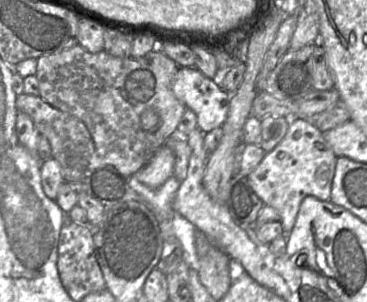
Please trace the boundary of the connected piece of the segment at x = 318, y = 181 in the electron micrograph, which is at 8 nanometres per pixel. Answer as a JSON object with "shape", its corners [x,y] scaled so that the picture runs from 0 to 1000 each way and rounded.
{"shape":[[[793,391],[774,457],[755,483],[722,507],[714,533],[676,583],[676,603],[719,679],[738,682],[763,712],[771,772],[790,772],[807,735],[817,675],[834,649],[856,649],[875,666],[896,666],[918,517],[872,437],[842,394]]]}

